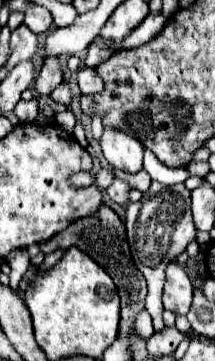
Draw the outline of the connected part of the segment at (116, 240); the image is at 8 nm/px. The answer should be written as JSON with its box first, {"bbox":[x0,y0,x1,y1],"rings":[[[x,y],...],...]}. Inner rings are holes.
{"bbox":[39,206,147,334],"rings":[[[101,206],[101,210],[95,216],[79,218],[69,228],[65,228],[61,234],[55,234],[53,238],[49,238],[49,242],[39,244],[39,248],[41,248],[43,254],[51,254],[51,252],[55,252],[59,248],[71,248],[71,246],[75,246],[75,248],[83,250],[85,254],[89,254],[113,278],[113,282],[115,282],[115,286],[119,290],[119,298],[121,298],[119,334],[125,334],[125,330],[129,330],[129,326],[133,326],[133,318],[137,318],[137,310],[145,308],[147,282],[145,282],[143,274],[137,270],[137,266],[133,264],[123,222],[119,220],[119,216],[111,208]]]}

